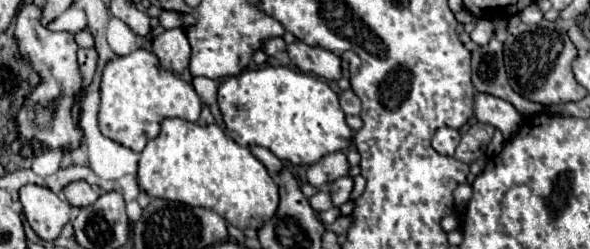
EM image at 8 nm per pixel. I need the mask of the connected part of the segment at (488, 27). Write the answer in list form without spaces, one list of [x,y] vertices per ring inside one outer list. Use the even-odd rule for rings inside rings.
[[[487,18],[479,20],[477,28],[475,28],[469,36],[471,36],[471,40],[473,40],[475,44],[487,44],[487,42],[495,36],[495,34],[493,34],[493,22],[487,20]]]

